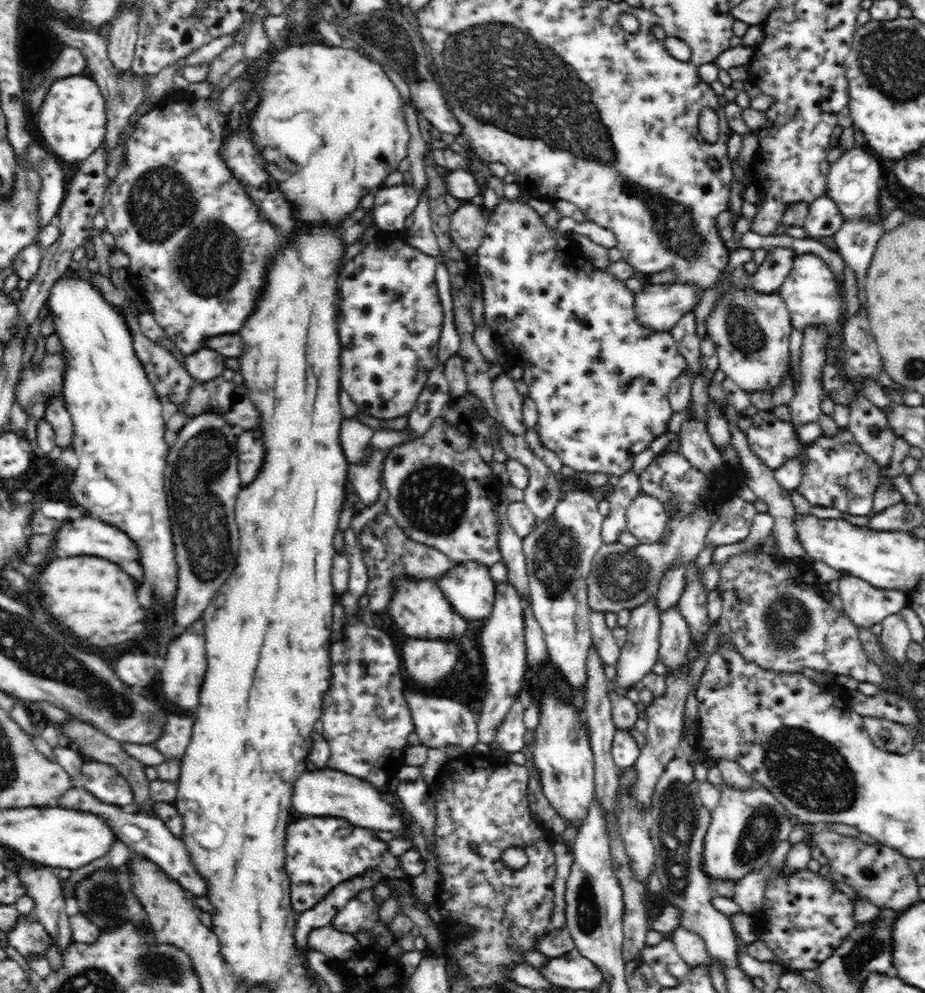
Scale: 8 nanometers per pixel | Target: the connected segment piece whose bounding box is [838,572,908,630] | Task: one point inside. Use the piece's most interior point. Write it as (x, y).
(865, 605)

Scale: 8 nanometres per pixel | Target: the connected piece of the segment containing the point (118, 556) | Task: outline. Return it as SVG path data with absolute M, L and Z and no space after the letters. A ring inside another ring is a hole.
M80 518L76 522L64 524L58 532L54 532L54 548L56 550L64 550L64 556L100 556L112 562L120 562L120 560L138 560L138 548L136 544L118 528L114 526L106 526L100 520L94 518Z

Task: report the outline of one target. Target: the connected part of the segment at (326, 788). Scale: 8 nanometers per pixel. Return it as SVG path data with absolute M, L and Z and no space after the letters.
M317 768L314 771L304 771L304 774L295 780L291 799L294 808L302 816L340 817L357 827L388 832L398 832L404 826L398 812L394 812L390 804L380 800L375 785L332 769Z

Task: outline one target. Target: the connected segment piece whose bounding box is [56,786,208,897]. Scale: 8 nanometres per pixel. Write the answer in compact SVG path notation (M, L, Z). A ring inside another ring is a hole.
M72 786L63 794L62 798L58 798L56 805L68 810L91 812L96 816L101 816L107 820L108 826L112 828L119 840L148 860L155 862L168 877L180 884L182 888L192 892L192 895L207 896L208 883L194 869L183 840L176 837L156 813L131 812L129 809L105 803L98 800L96 796L82 786Z

